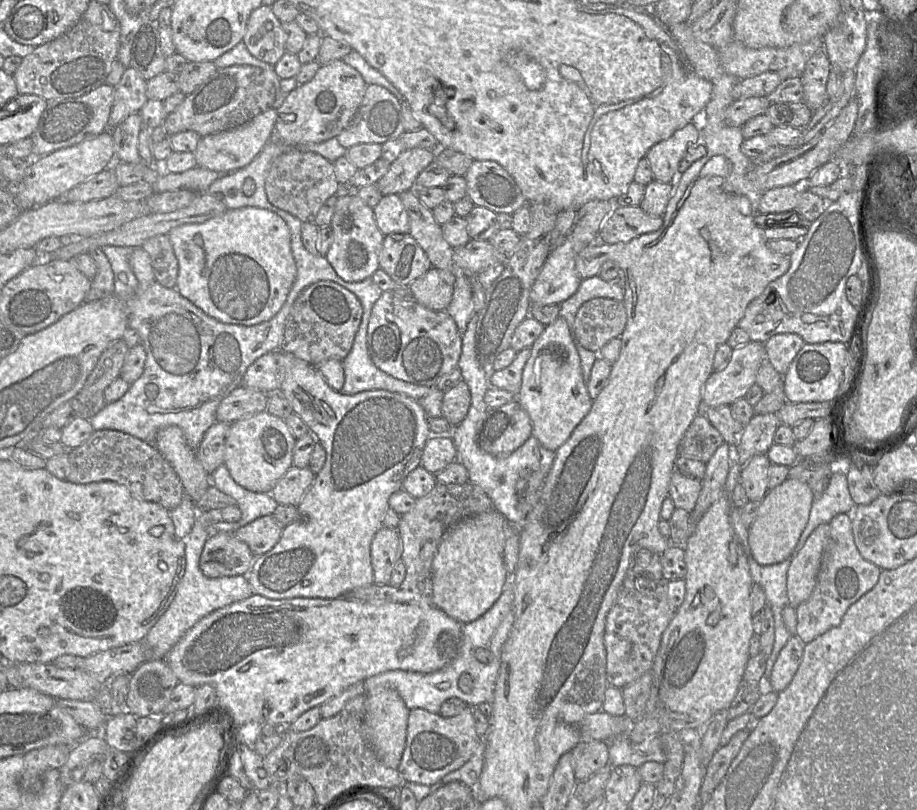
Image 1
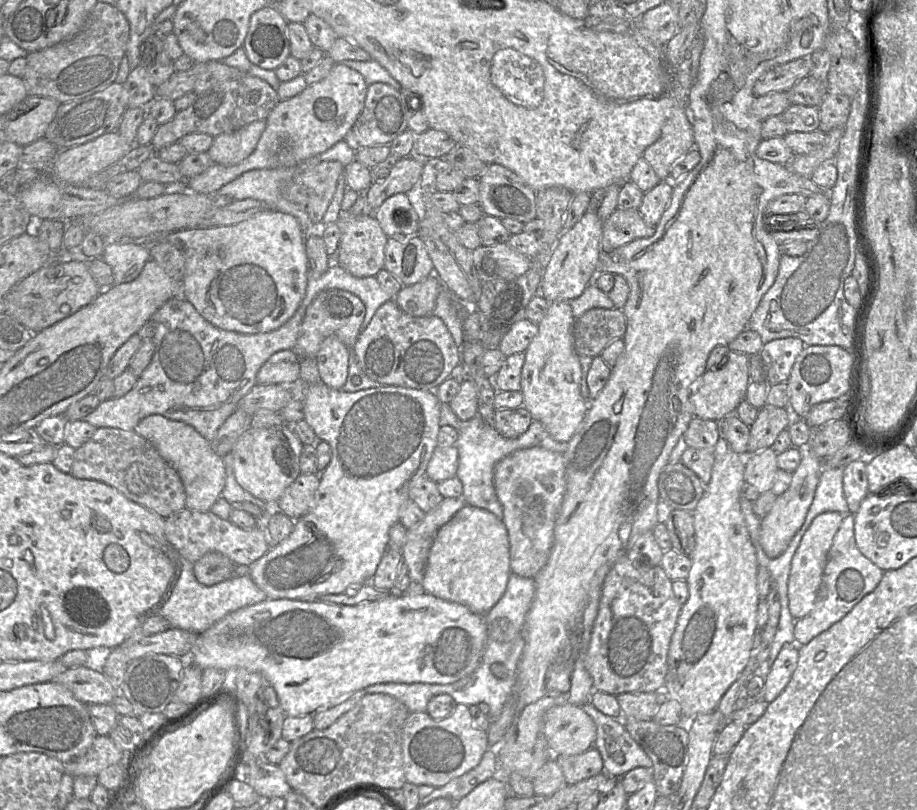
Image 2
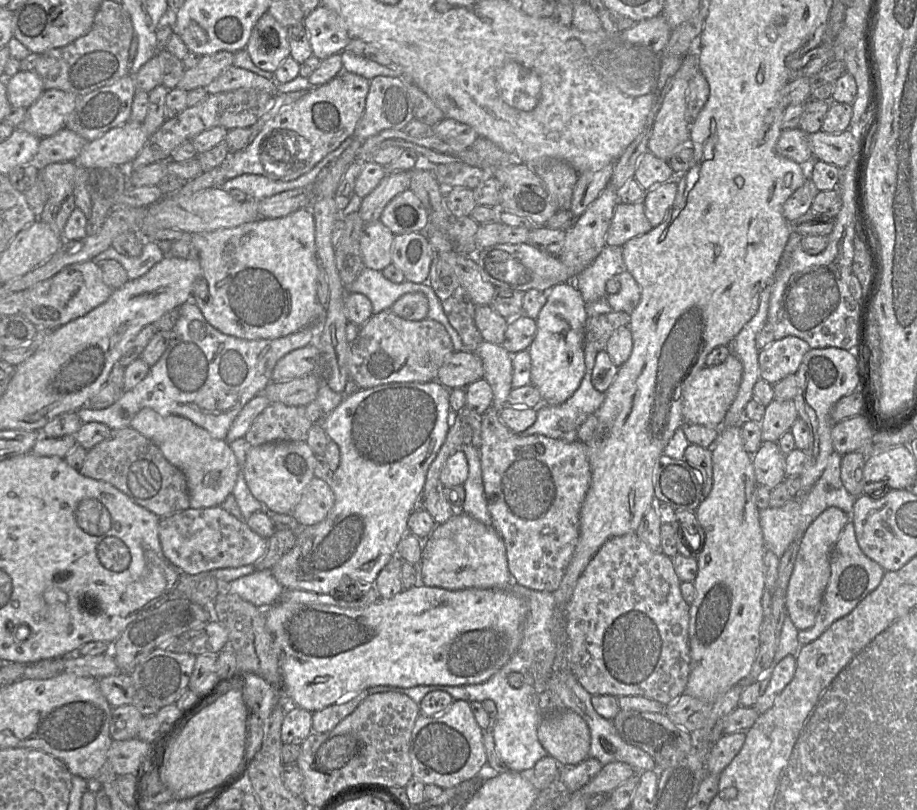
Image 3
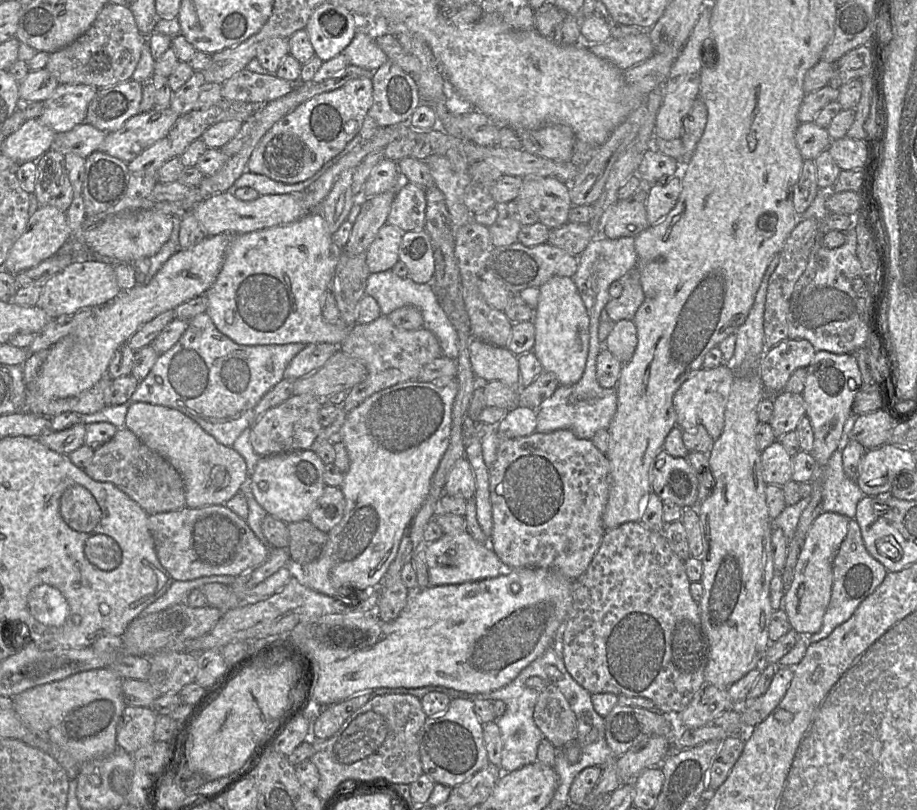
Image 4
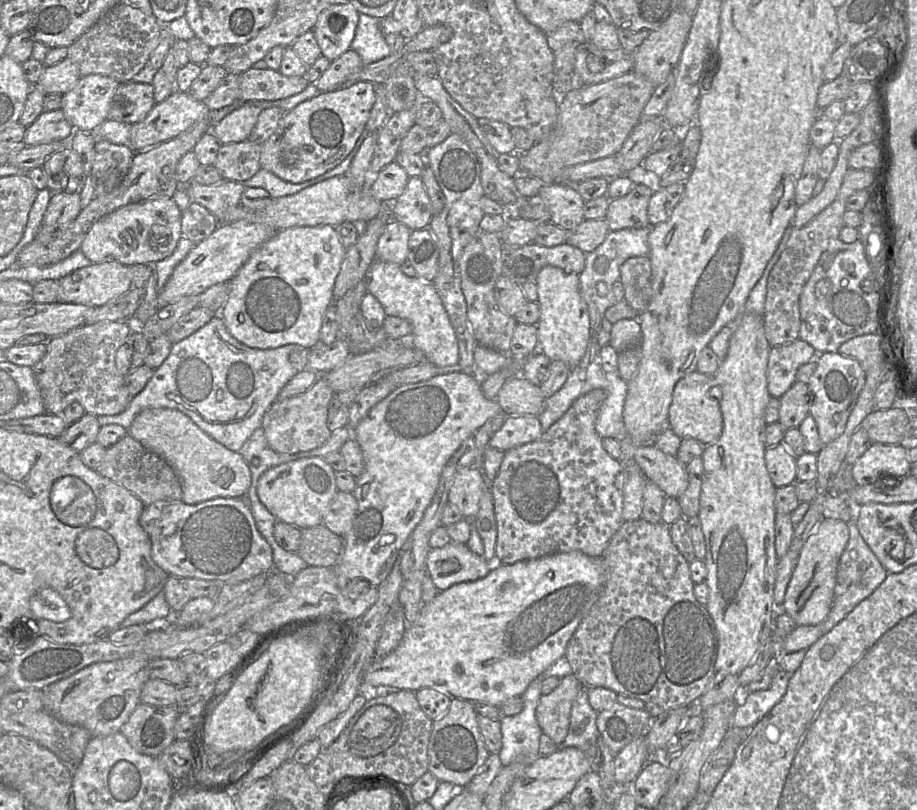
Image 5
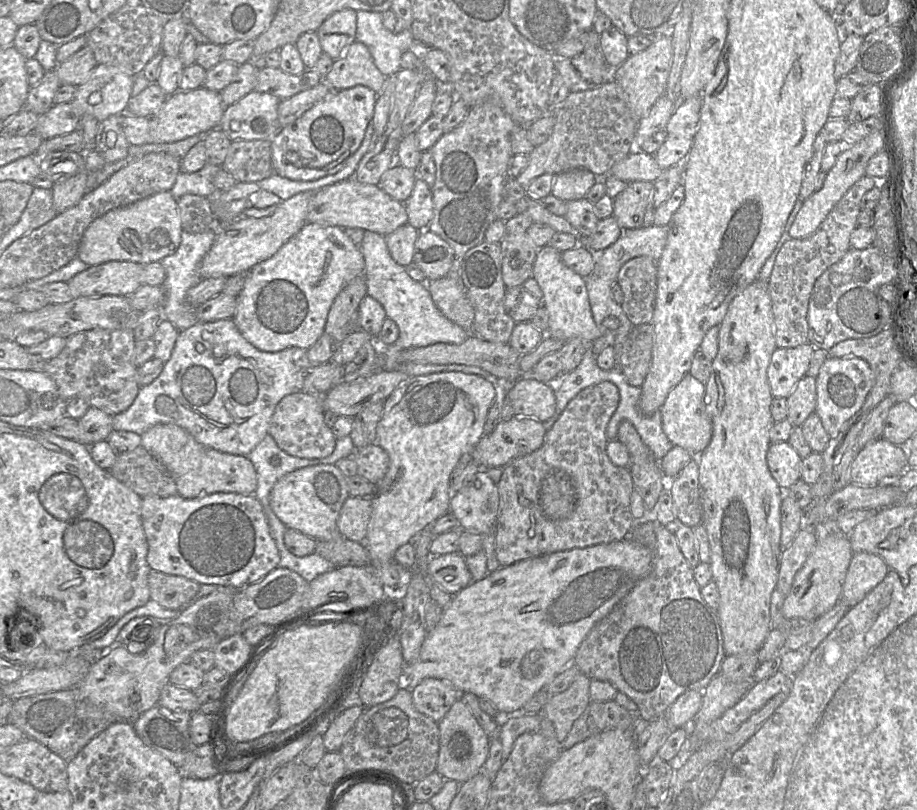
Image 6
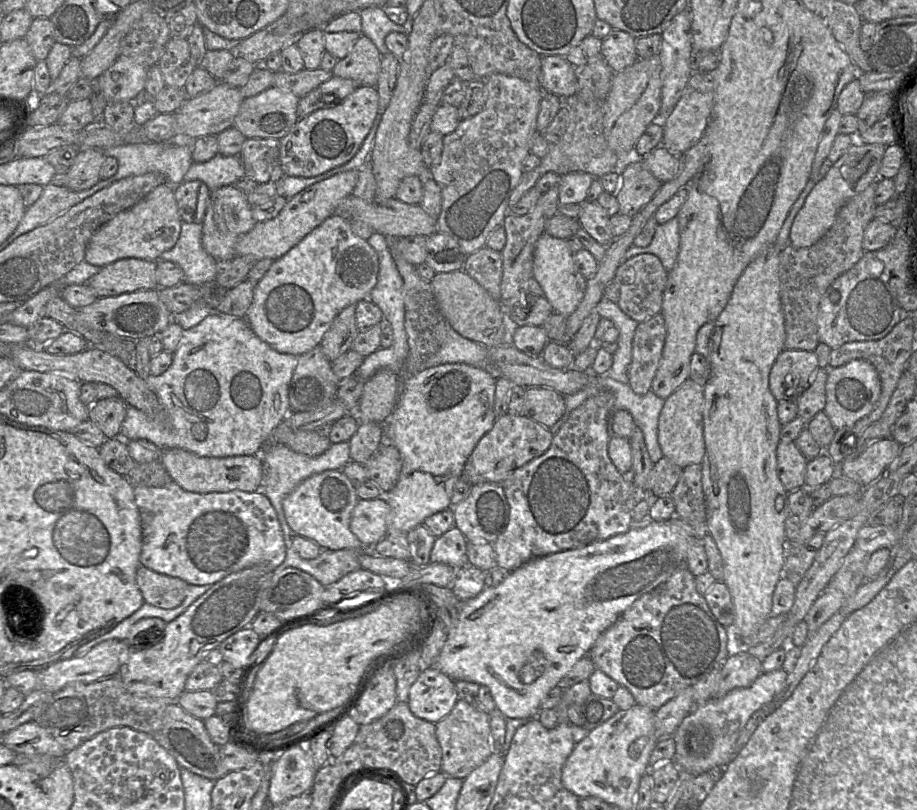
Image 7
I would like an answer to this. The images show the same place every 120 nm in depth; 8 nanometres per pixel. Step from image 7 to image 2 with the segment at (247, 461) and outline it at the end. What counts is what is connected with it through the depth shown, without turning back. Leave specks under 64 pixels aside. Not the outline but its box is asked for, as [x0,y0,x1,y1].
[134,414,226,512]

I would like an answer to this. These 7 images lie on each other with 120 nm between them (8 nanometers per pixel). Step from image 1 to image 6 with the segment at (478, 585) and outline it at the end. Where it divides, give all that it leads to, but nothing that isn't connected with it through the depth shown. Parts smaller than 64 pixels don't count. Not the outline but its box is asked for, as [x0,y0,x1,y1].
[427,552,472,595]

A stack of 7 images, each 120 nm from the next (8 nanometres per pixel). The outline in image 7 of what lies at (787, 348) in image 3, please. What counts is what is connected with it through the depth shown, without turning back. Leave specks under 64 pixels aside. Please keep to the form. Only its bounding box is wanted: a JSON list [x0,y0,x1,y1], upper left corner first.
[769,349,819,401]

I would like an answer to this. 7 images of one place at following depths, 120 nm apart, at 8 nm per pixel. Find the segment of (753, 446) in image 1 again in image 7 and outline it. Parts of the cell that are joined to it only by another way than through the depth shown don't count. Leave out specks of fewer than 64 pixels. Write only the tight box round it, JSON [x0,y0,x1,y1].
[796,367,827,421]

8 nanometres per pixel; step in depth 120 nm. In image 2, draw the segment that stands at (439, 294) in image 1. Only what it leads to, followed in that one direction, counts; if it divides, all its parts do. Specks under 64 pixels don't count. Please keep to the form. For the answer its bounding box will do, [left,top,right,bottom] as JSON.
[394,274,442,317]

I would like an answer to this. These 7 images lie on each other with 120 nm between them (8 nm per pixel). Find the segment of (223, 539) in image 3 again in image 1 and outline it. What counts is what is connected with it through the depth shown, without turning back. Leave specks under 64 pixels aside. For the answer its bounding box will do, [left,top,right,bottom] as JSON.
[233,515,282,557]

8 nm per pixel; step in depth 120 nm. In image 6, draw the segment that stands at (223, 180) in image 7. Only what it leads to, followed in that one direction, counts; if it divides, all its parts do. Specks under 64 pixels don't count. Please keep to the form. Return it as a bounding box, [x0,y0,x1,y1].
[170,163,221,199]

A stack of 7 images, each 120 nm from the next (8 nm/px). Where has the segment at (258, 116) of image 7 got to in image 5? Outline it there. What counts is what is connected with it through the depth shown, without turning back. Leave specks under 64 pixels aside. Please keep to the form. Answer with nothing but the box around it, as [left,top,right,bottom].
[208,102,262,145]

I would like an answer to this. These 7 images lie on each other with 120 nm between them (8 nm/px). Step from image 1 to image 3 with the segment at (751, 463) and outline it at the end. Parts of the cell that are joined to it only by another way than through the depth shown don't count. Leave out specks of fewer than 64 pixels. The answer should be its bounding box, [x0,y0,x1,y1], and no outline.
[752,442,786,489]

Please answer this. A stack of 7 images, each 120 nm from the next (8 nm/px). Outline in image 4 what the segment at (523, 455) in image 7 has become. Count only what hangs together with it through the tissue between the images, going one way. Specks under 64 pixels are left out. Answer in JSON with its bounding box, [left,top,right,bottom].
[496,406,536,439]

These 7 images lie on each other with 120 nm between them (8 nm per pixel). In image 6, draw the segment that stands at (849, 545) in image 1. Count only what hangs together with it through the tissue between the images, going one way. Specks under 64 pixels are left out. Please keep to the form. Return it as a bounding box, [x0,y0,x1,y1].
[840,552,889,608]

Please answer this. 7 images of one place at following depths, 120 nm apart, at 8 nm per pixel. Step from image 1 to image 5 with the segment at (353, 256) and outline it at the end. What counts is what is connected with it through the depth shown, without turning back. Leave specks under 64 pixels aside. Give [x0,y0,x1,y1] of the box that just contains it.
[376,219,411,265]

